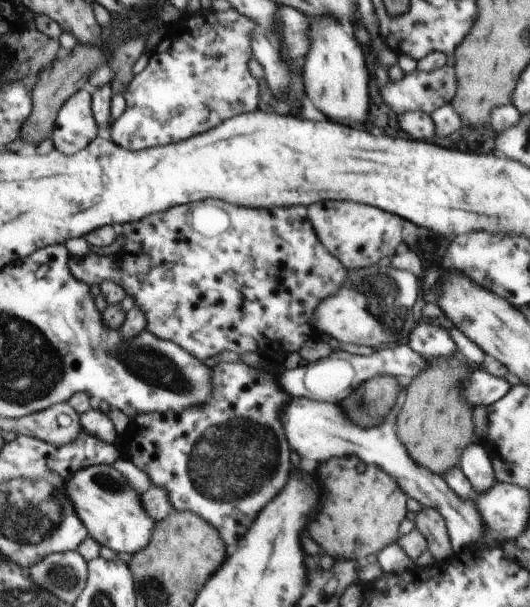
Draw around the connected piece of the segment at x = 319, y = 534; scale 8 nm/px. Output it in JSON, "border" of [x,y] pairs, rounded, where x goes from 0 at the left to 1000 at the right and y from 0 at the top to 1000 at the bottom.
{"border":[[[628,755],[602,768],[609,811],[609,837],[583,863],[583,880],[628,921],[664,921],[687,928],[698,913],[715,911],[726,900],[751,895],[753,867],[766,853],[770,820],[753,806],[745,787],[711,768],[681,768],[677,781],[662,784],[666,755]]]}

